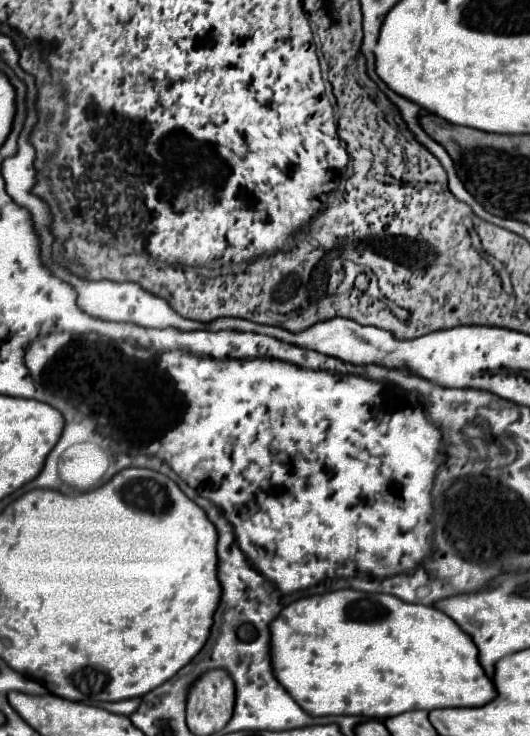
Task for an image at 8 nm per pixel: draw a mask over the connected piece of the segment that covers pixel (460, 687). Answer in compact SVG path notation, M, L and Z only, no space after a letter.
M336 590L336 592L326 592L326 594L316 594L316 596L306 596L300 598L278 614L278 618L272 620L270 624L270 658L272 658L272 672L274 678L288 690L288 694L298 702L298 706L310 714L310 716L336 716L336 714L352 714L352 716L362 716L362 718L378 718L386 720L390 716L408 712L408 710L436 710L436 708L454 708L454 706L484 706L486 702L496 698L496 688L490 678L486 678L482 666L478 664L478 650L476 644L466 636L466 632L460 632L456 628L454 620L450 620L444 612L438 612L434 606L424 606L424 604L406 604L398 600L396 596L386 596L386 594L366 594L360 590Z

